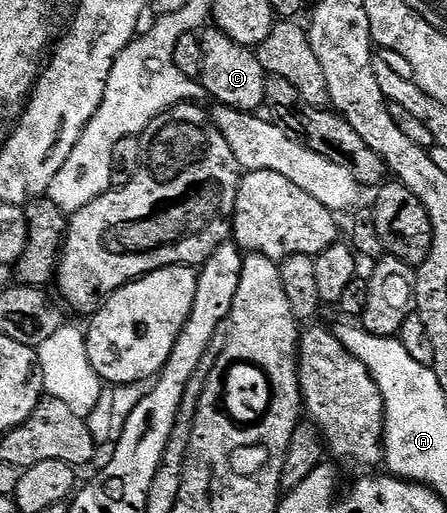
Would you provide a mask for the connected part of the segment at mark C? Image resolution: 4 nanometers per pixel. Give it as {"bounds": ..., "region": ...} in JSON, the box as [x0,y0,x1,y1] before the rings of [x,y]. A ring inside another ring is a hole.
{"bounds":[201,25,269,113],"region":[[[211,25],[202,32],[203,40],[203,73],[201,87],[216,100],[216,104],[232,107],[248,113],[258,112],[267,102],[265,85],[269,78],[264,71],[258,54],[250,47],[237,45],[237,41],[229,38],[224,31]]]}

